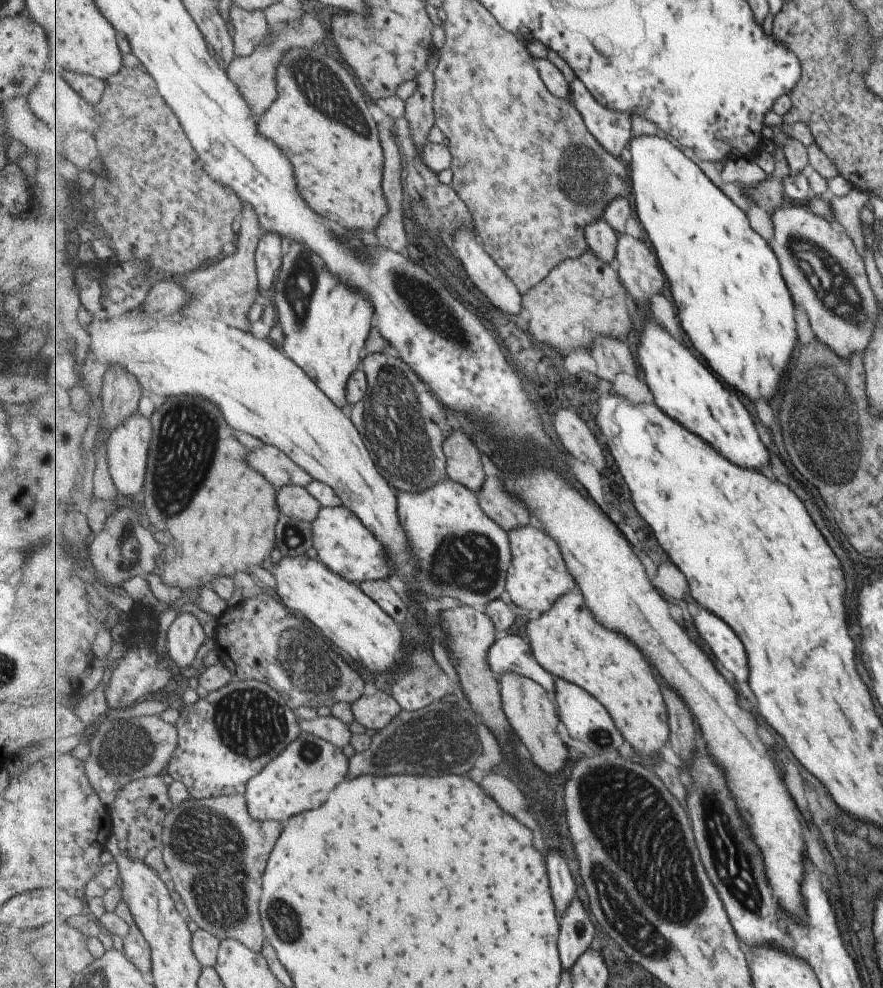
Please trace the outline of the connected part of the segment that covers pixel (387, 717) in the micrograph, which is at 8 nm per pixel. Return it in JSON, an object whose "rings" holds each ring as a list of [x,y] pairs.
{"rings":[[[378,691],[373,696],[361,697],[352,703],[356,720],[371,730],[381,730],[402,711],[402,706],[393,695]]]}

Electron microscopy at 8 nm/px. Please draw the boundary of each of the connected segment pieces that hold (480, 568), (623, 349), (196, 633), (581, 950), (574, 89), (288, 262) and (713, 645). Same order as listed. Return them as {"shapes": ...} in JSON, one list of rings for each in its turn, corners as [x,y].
{"shapes":[[[[447,478],[421,494],[398,491],[398,513],[419,562],[415,586],[419,590],[423,589],[427,598],[440,602],[447,601],[447,598],[455,599],[462,605],[472,606],[483,612],[490,602],[507,597],[507,574],[513,560],[511,540],[508,531],[503,530],[484,511],[478,494],[473,490]]],[[[598,335],[593,340],[589,353],[598,368],[596,375],[611,384],[621,372],[637,374],[635,358],[627,343],[621,339]]],[[[180,613],[177,618],[172,622],[167,632],[166,638],[166,652],[170,655],[170,658],[175,662],[175,667],[179,671],[185,670],[190,666],[194,666],[199,659],[199,653],[202,647],[207,643],[209,639],[201,622],[197,620],[195,614],[182,614]]],[[[575,896],[567,912],[560,919],[560,958],[565,970],[571,970],[573,965],[593,944],[595,924],[587,916],[585,906]]],[[[577,77],[570,84],[570,96],[568,100],[584,116],[585,125],[593,134],[593,137],[604,147],[613,157],[621,158],[623,150],[630,145],[631,138],[631,118],[630,115],[617,113],[610,110],[603,104],[597,102],[586,88],[586,85]]],[[[265,233],[256,251],[258,292],[268,294],[273,290],[273,302],[284,334],[281,349],[315,380],[337,407],[349,411],[353,404],[348,400],[348,383],[363,366],[365,343],[372,333],[373,306],[339,283],[325,262],[308,247],[293,242],[287,252],[281,246],[283,242],[277,234]]],[[[701,608],[695,614],[695,624],[697,624],[697,630],[703,636],[703,640],[713,650],[715,658],[729,672],[733,672],[739,682],[747,682],[749,680],[747,652],[745,652],[739,636],[733,632],[733,628],[705,608]]]]}

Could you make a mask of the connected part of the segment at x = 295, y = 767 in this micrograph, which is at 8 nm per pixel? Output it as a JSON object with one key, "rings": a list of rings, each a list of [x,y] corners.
{"rings":[[[302,730],[295,742],[248,783],[244,796],[250,816],[258,821],[267,818],[287,820],[305,810],[325,804],[335,786],[343,782],[349,774],[350,762],[342,748],[337,748],[329,740],[319,738],[317,734]]]}

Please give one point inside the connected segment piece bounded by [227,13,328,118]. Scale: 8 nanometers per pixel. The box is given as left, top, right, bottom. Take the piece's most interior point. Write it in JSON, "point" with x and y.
{"point":[256,76]}

